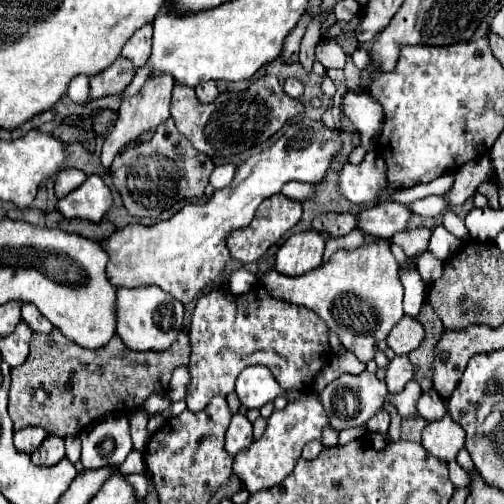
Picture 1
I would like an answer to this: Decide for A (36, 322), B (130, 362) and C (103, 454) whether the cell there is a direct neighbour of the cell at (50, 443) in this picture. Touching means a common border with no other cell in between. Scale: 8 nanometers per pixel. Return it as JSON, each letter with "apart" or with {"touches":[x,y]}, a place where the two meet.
{"A":"apart","B":{"touches":[56,435]},"C":"apart"}

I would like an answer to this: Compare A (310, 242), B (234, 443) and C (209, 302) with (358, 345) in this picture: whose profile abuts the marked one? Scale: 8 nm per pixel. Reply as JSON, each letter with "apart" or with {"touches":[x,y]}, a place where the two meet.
{"A":{"touches":[296,275]},"B":"apart","C":{"touches":[296,303]}}

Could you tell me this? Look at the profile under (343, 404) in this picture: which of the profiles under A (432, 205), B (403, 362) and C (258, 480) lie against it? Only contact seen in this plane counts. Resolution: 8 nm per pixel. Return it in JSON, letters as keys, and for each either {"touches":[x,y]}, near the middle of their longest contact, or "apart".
{"A":"apart","B":{"touches":[386,386]},"C":{"touches":[326,411]}}

